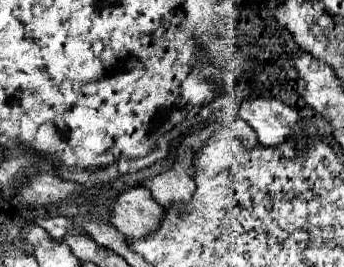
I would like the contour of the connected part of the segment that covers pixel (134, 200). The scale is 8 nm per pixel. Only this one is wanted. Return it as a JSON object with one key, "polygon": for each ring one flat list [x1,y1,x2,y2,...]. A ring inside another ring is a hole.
{"polygon":[[131,187,117,197,109,219,125,237,143,239,159,229,165,209,153,201,147,187]]}

